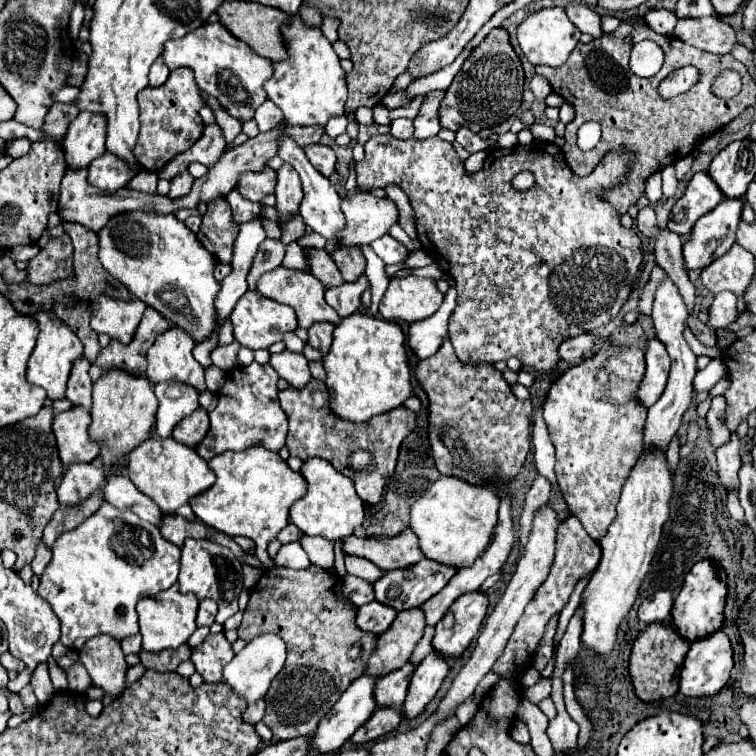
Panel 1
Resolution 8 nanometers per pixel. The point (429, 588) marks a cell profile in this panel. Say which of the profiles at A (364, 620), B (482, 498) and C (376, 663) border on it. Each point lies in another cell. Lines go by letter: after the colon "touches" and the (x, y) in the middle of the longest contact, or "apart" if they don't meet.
A: touches (386, 605)
B: touches (442, 563)
C: touches (409, 608)

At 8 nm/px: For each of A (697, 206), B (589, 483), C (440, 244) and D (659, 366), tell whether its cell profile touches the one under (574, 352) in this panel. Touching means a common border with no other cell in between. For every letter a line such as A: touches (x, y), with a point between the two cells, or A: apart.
A: apart
B: touches (581, 362)
C: touches (567, 339)
D: apart

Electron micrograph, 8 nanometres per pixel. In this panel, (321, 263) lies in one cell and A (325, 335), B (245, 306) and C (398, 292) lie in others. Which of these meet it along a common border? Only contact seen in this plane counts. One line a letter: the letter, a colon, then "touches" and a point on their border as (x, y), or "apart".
A: apart
B: apart
C: apart

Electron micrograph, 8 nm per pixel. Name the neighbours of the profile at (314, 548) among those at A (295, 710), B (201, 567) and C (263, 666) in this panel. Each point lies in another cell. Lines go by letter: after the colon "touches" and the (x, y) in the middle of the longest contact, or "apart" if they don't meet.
A: touches (319, 566)
B: apart
C: apart

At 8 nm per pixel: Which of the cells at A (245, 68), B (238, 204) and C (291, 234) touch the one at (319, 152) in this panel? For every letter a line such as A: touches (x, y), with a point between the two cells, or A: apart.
A: apart
B: apart
C: apart

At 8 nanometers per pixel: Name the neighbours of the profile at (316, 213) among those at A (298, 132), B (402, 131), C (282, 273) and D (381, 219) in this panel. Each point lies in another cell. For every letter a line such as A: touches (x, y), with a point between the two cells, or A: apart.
A: touches (293, 138)
B: apart
C: apart
D: touches (345, 221)

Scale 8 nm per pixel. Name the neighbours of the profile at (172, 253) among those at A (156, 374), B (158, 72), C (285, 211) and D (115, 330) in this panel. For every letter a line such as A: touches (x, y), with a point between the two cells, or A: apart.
A: touches (185, 332)
B: apart
C: apart
D: touches (140, 299)

